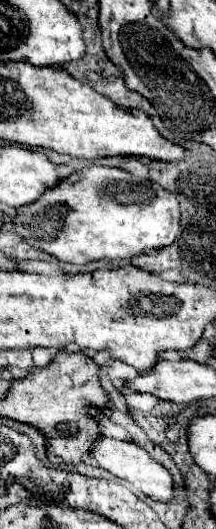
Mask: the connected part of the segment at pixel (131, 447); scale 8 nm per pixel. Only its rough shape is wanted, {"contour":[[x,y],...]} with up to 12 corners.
{"contour":[[103,438],[91,456],[151,500],[169,502],[175,480],[135,442]]}

